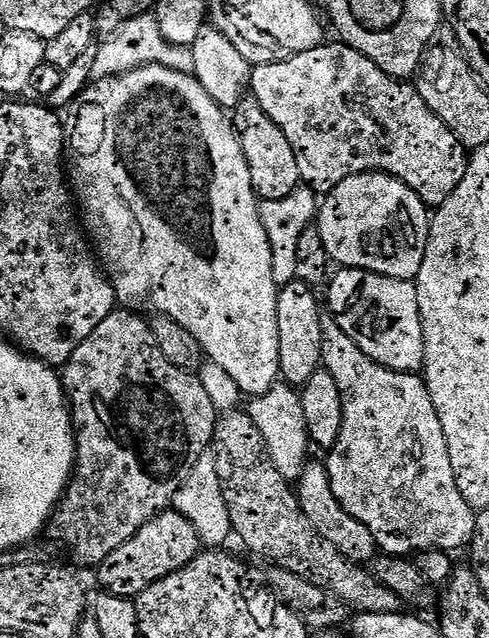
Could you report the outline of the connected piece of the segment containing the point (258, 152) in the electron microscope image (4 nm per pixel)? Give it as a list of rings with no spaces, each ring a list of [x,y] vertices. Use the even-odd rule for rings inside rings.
[[[246,97],[233,110],[235,131],[241,141],[241,149],[245,153],[245,161],[249,161],[249,177],[253,177],[253,189],[260,200],[277,199],[289,196],[301,184],[297,157],[293,157],[293,145],[289,145],[289,137],[281,133],[281,129],[261,109],[261,105],[253,97]]]

